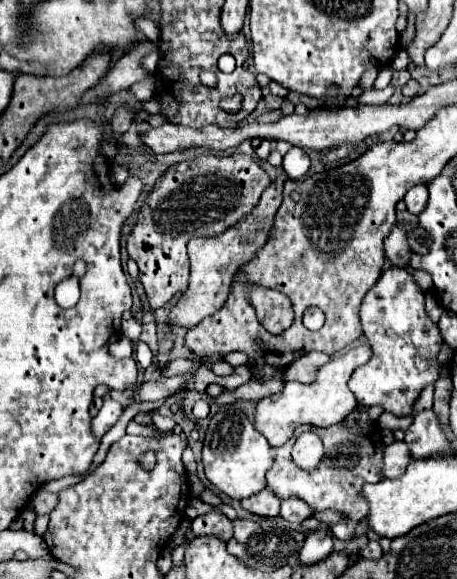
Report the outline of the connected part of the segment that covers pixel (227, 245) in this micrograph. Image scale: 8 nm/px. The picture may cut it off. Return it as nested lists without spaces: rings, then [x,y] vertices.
[[[281,175],[277,181],[271,183],[271,187],[267,187],[267,191],[261,195],[261,201],[255,207],[255,213],[251,213],[243,223],[239,223],[239,227],[227,229],[223,235],[219,235],[215,239],[199,237],[199,239],[189,241],[189,259],[191,259],[189,289],[187,289],[187,295],[183,295],[177,301],[177,305],[171,309],[169,323],[191,329],[201,319],[205,319],[207,315],[213,315],[219,307],[223,307],[223,303],[227,301],[227,295],[231,291],[231,281],[233,281],[235,271],[241,265],[247,265],[257,255],[257,251],[267,243],[275,213],[281,205],[281,189],[283,189],[285,179],[287,179],[287,175]]]

